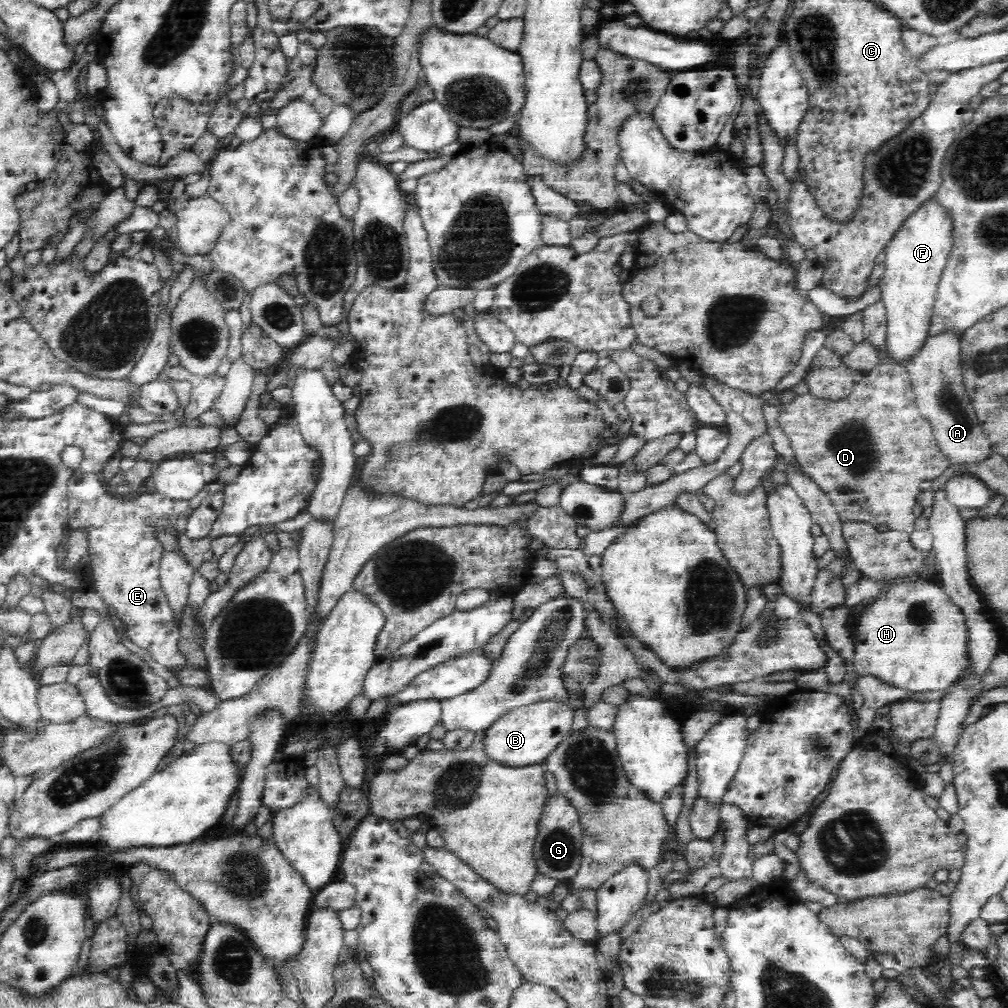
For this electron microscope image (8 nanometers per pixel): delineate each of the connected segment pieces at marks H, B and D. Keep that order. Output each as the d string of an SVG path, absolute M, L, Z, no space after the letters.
M908 578L889 582L889 588L874 603L864 608L856 626L856 676L872 675L894 688L912 692L948 690L973 672L971 650L968 647L968 627L962 609L950 601L941 587L926 581L912 583Z
M536 702L513 708L499 716L483 734L487 760L508 768L522 768L544 763L546 756L568 738L574 710L559 702Z
M883 360L874 370L864 374L862 380L855 383L852 392L843 399L830 401L828 399L819 399L812 394L804 393L800 396L794 396L791 401L780 404L777 421L780 430L787 436L790 448L793 450L795 462L801 469L814 479L814 482L822 489L822 492L830 499L834 505L838 517L842 522L848 521L866 521L874 527L886 525L889 531L901 531L910 535L915 529L916 516L913 513L914 506L917 503L917 496L920 494L920 482L922 480L934 480L938 478L950 466L947 458L940 452L930 423L923 417L915 401L913 386L908 374L908 369L904 365L895 364Z

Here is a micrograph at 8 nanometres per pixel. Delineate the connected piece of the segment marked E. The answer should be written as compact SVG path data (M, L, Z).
M82 474L72 476L68 480L67 487L67 532L84 529L88 535L88 554L91 557L90 564L94 579L94 593L97 597L115 610L117 618L124 624L127 636L142 650L146 650L152 660L168 670L174 678L180 676L187 660L180 652L178 638L180 638L180 626L176 624L172 607L166 599L166 594L161 590L159 577L160 558L164 554L161 543L156 534L163 531L163 527L173 526L182 512L186 512L188 501L170 500L164 498L158 491L144 492L136 498L130 496L116 498L104 488L104 483L99 474Z

